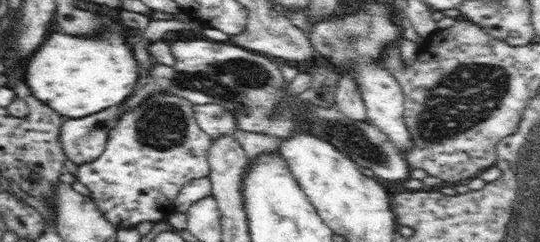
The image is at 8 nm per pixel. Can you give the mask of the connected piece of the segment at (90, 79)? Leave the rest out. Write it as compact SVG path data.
M113 26L113 30L109 30L101 40L87 40L87 37L94 36L85 36L85 38L75 38L75 36L71 36L68 33L61 34L52 34L51 38L47 38L45 42L40 44L40 47L35 51L35 54L32 54L27 62L23 66L23 83L27 85L26 87L29 89L29 92L37 99L40 100L43 104L46 104L53 112L59 113L61 116L65 116L67 119L76 119L83 118L84 116L94 115L96 112L101 112L101 110L109 108L110 106L119 104L121 100L125 100L125 97L132 91L132 88L135 84L137 84L137 76L139 76L138 68L139 64L137 64L137 68L135 68L135 62L133 62L133 58L131 58L131 54L129 54L129 46L125 48L123 44L121 44L121 40L119 40L119 32L123 32L123 28L121 26Z

